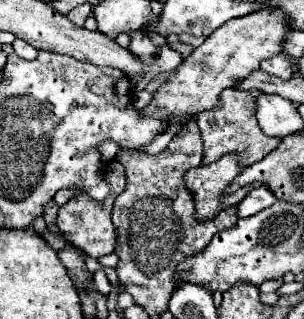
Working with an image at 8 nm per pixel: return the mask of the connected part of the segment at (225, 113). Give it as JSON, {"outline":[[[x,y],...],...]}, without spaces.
{"outline":[[[234,87],[224,89],[220,93],[218,113],[216,109],[210,109],[210,111],[200,113],[196,119],[198,119],[198,127],[202,131],[202,141],[204,141],[204,161],[202,163],[212,163],[226,153],[238,153],[242,165],[252,165],[264,159],[278,145],[278,141],[274,141],[272,137],[260,131],[258,121],[256,121],[256,100],[248,91],[238,91]]]}

